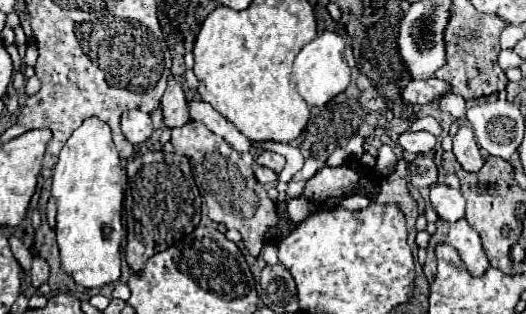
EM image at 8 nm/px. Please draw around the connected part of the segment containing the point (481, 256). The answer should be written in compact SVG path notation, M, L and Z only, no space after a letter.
M437 220L437 232L431 236L429 248L426 250L425 266L423 266L423 272L429 282L434 282L437 274L437 258L435 258L437 244L453 246L473 276L483 276L485 270L489 268L489 260L481 246L481 238L467 224L467 220L457 220L453 224L445 220Z

